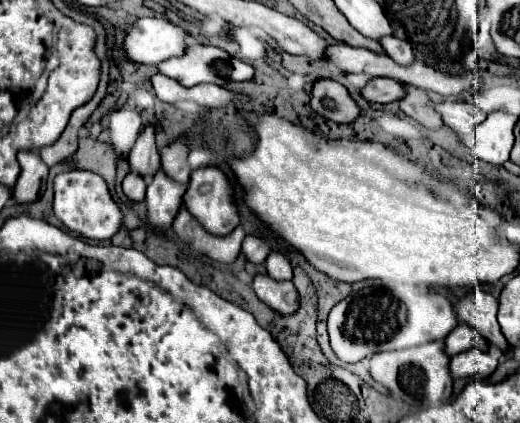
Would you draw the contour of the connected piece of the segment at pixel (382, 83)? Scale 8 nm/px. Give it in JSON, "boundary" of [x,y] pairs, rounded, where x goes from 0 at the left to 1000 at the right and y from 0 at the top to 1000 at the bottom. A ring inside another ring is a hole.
{"boundary":[[[715,184],[700,208],[696,227],[708,241],[727,241],[727,246],[746,246],[758,236],[769,236],[777,227],[773,199],[754,184]]]}

